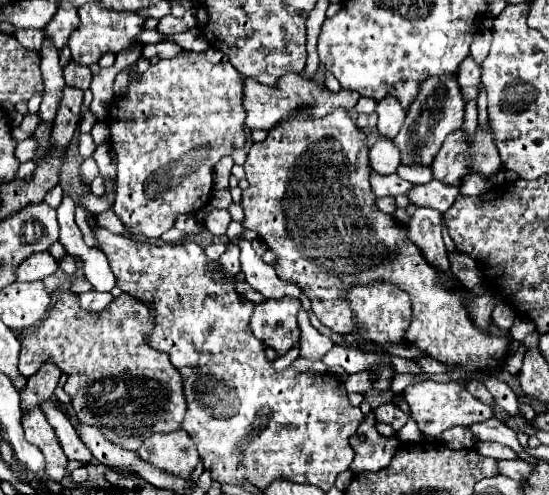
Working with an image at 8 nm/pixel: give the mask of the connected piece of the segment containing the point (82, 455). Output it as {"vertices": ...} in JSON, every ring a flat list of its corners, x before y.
{"vertices":[[43,400,41,406,39,406,47,418,47,422,53,426,59,442,61,442,61,448,65,452,65,456,69,460,79,460,83,464,89,464,91,460,91,452,89,448,81,442,81,438,77,436,75,428,71,426,69,418,61,412,59,404,55,400]]}

